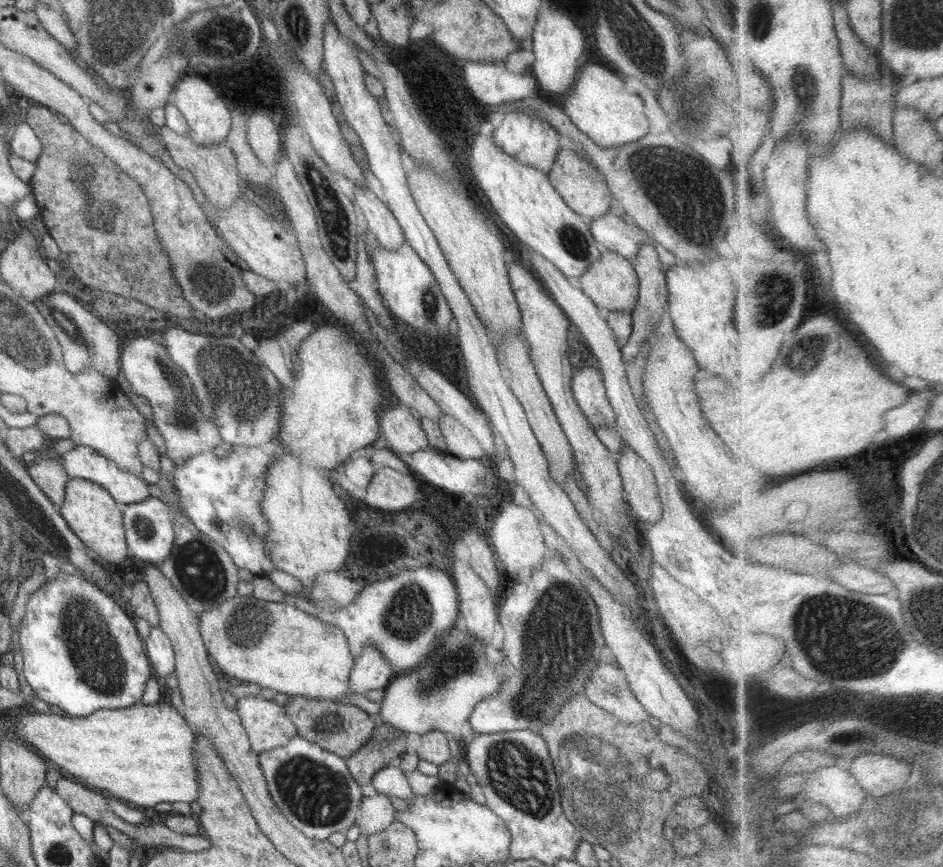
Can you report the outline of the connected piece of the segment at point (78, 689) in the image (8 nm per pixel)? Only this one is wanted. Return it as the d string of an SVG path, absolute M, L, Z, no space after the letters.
M65 573L48 579L28 598L24 617L17 628L22 650L22 678L40 700L76 717L90 716L98 710L128 708L141 702L146 682L153 676L145 644L142 644L134 617L127 608L94 583Z

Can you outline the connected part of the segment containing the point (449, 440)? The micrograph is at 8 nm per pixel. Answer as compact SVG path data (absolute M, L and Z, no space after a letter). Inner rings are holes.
M443 412L443 418L436 424L439 425L439 430L446 441L448 454L462 460L485 460L480 442L460 422Z

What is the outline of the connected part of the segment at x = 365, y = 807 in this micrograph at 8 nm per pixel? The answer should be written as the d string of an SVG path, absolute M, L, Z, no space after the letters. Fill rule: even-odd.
M386 796L363 797L359 810L357 823L362 836L380 833L390 827L396 818L396 809Z

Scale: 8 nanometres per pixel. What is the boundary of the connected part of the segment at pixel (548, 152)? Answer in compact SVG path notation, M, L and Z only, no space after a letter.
M508 110L502 124L492 132L492 141L496 147L518 159L520 163L536 167L547 175L556 160L560 137L561 134L548 121L540 119L536 113L516 110Z

